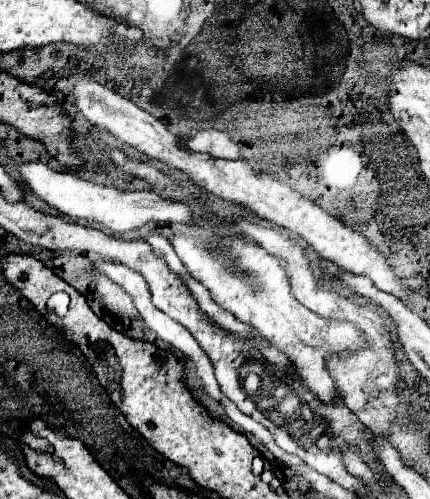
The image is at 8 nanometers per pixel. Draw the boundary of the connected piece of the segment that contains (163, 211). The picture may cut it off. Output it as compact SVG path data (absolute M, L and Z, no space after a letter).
M16 162L18 172L26 180L26 186L40 196L46 204L56 208L58 212L74 218L74 220L88 220L88 222L100 222L110 232L128 232L128 230L138 230L146 224L186 224L186 226L196 226L198 220L192 214L192 208L182 202L182 200L172 200L166 198L154 190L142 190L142 192L122 192L116 188L106 188L106 186L96 186L92 182L86 182L84 178L72 174L72 172L56 172L48 168L42 162Z

